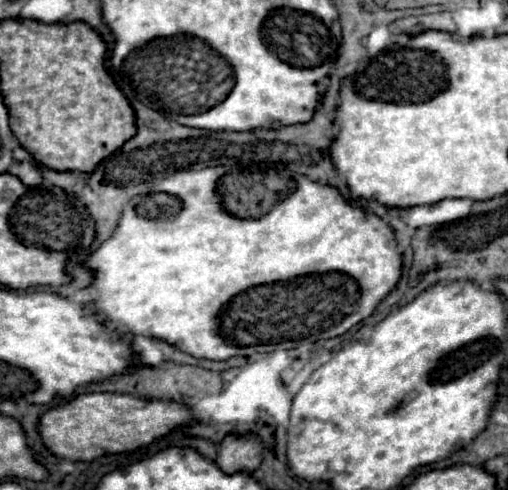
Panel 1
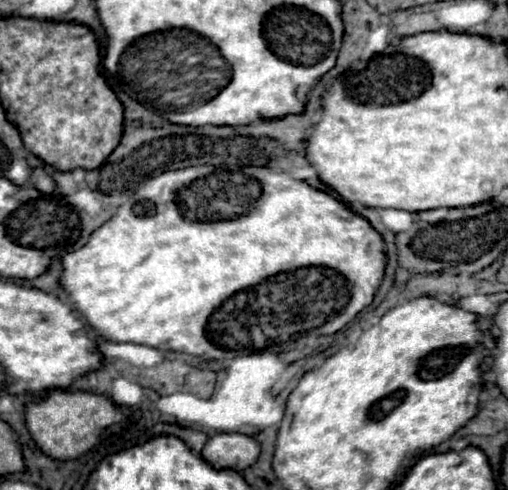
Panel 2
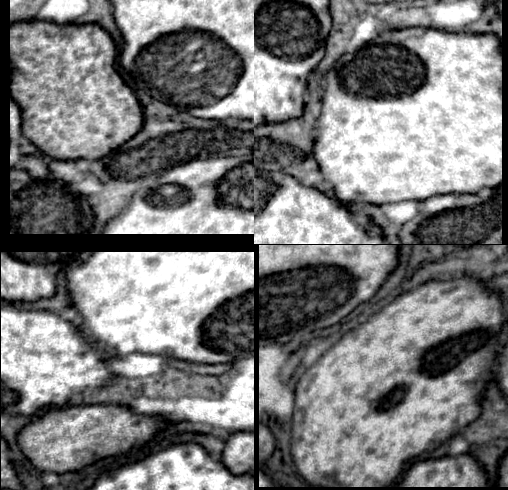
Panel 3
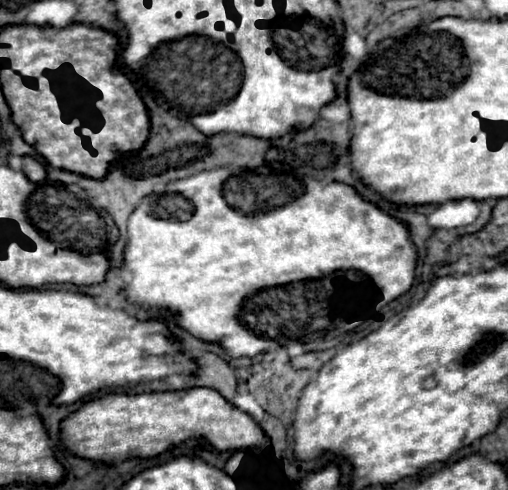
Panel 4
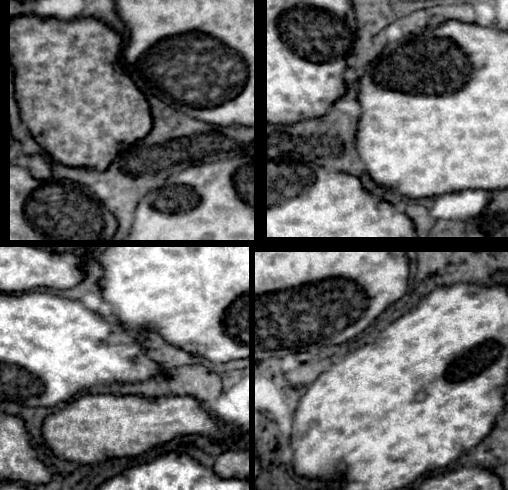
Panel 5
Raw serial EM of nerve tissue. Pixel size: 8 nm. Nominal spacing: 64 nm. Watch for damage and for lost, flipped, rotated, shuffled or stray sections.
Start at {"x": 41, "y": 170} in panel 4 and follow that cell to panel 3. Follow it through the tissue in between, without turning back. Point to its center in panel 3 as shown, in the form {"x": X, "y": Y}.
{"x": 34, "y": 166}

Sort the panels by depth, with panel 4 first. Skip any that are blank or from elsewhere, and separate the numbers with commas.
4, 5, 1, 3, 2

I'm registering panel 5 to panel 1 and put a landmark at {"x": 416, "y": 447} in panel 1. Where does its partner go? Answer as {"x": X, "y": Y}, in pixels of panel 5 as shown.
{"x": 416, "y": 453}

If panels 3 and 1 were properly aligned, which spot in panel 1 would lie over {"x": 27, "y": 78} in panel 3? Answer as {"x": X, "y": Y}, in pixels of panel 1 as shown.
{"x": 11, "y": 76}

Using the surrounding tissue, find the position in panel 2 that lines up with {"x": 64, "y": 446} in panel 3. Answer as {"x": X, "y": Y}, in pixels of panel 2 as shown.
{"x": 76, "y": 432}

